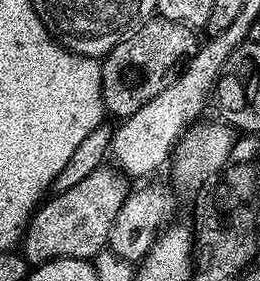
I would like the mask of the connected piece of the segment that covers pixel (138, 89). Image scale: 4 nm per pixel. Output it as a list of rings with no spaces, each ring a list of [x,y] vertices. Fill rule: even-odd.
[[[160,16],[137,27],[115,49],[104,55],[101,62],[101,104],[117,120],[130,118],[147,100],[155,100],[167,84],[177,79],[186,62],[197,53],[198,31]]]

